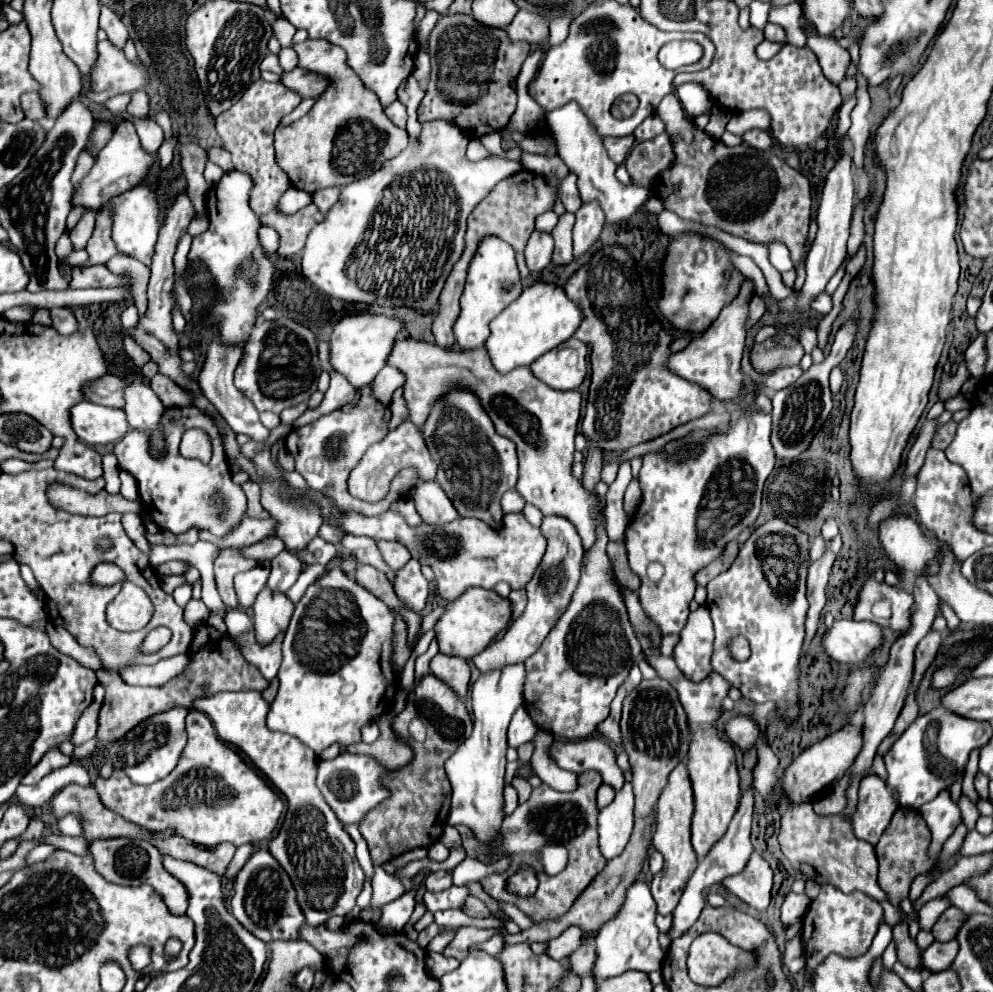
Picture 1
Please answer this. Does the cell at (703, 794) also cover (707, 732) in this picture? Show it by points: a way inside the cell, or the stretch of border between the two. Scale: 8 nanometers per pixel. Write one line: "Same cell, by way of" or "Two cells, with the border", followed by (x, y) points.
Same cell, by way of (710, 778)

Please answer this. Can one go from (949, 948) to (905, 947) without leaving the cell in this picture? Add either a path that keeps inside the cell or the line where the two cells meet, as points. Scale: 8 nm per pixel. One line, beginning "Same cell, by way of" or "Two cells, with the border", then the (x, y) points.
Two cells, with the border (921, 951), (922, 965), (931, 972)

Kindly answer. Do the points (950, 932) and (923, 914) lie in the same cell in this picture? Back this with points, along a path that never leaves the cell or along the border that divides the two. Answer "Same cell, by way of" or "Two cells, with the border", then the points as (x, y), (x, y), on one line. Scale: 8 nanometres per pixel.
Two cells, with the border (931, 931), (938, 917), (951, 906)

